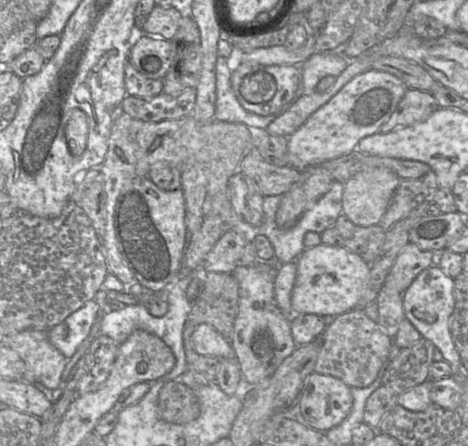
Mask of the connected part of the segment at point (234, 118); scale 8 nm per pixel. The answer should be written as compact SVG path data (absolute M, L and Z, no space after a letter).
M218 56L216 62L215 118L229 123L243 123L266 129L280 114L260 116L244 109L238 102L231 85L234 60Z

